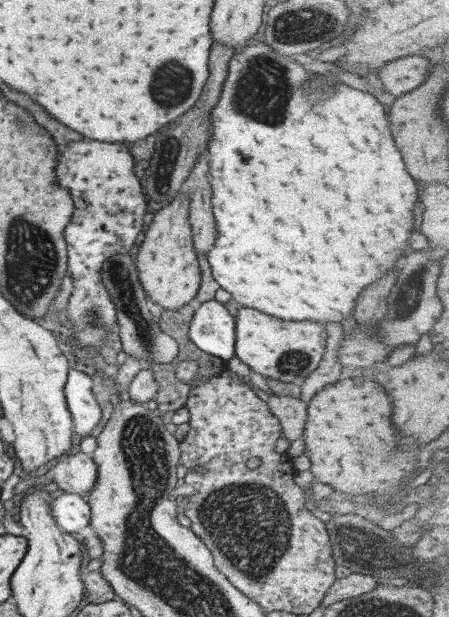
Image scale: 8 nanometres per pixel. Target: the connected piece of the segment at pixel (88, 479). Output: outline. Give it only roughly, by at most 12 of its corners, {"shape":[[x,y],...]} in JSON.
{"shape":[[73,450],[48,472],[61,491],[86,497],[95,483],[90,454]]}

